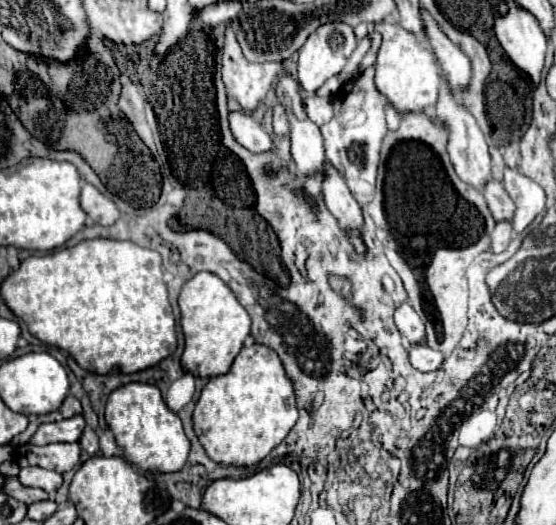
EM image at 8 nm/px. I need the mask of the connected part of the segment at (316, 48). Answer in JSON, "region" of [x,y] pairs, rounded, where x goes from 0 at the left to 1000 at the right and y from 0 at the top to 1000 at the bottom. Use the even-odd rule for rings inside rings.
{"region":[[[585,44],[570,59],[563,59],[552,70],[549,86],[538,93],[538,124],[534,124],[534,131],[538,131],[538,162],[541,162],[541,170],[549,170],[552,177],[563,177],[592,147],[606,143],[621,128],[621,120],[624,120],[628,105],[635,101],[638,86],[642,82],[638,82],[638,67],[635,67],[635,51],[628,51],[624,44]]]}

